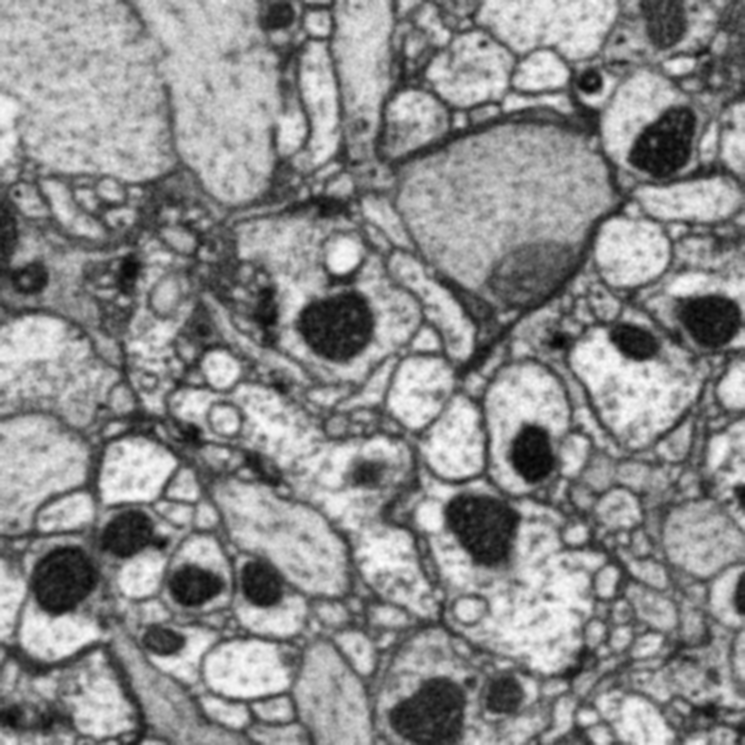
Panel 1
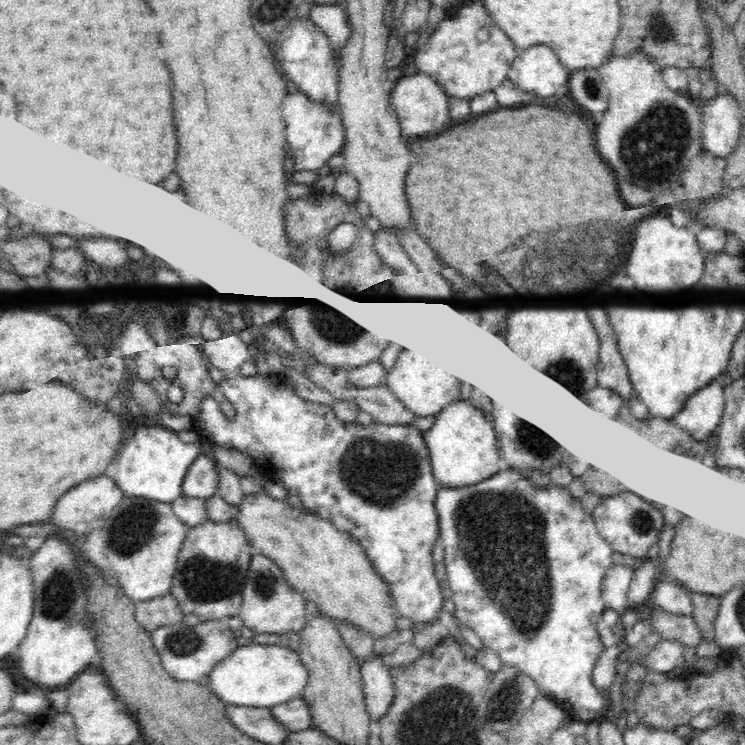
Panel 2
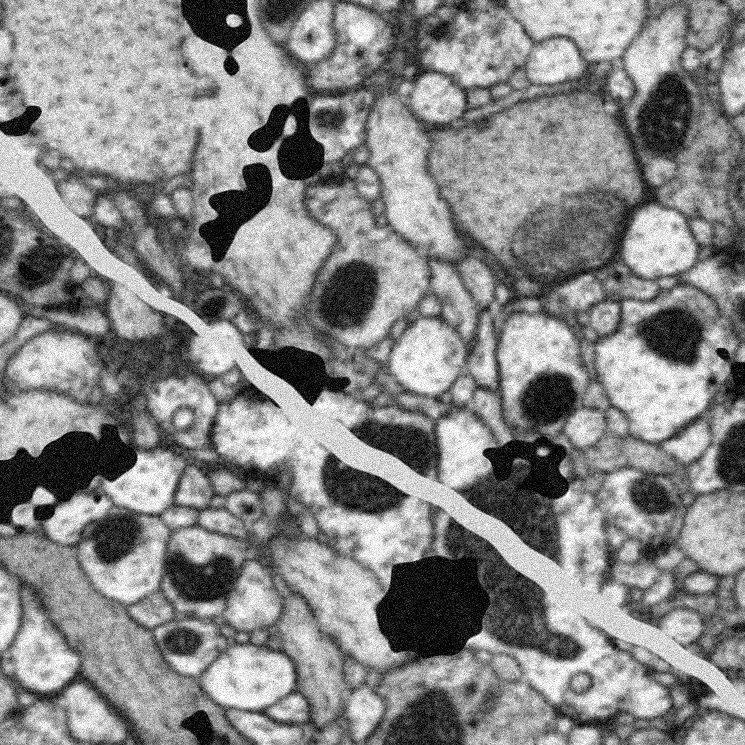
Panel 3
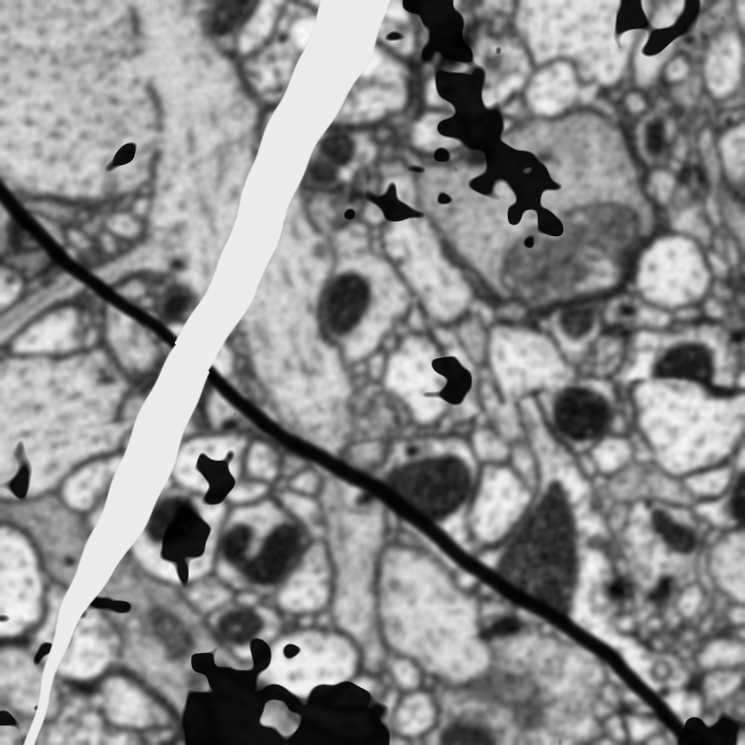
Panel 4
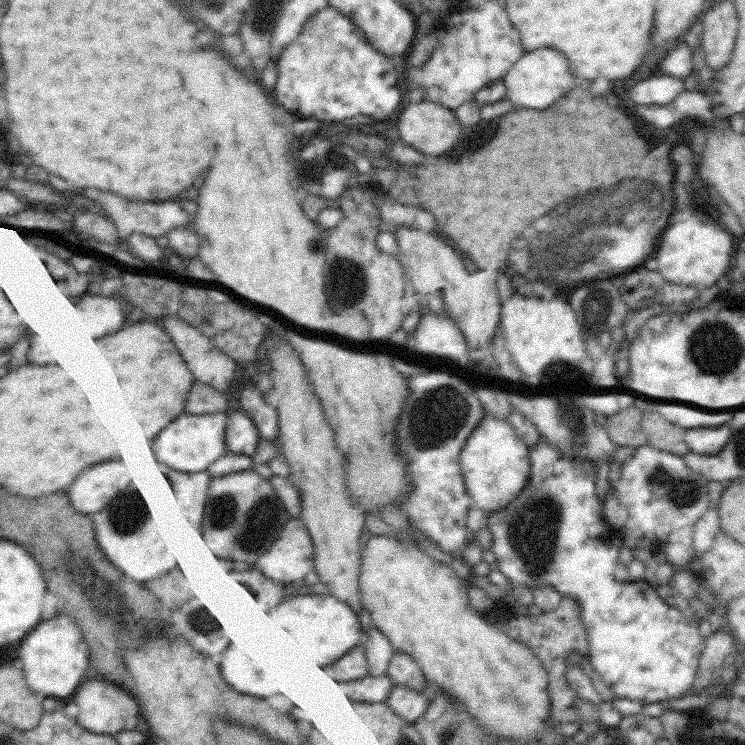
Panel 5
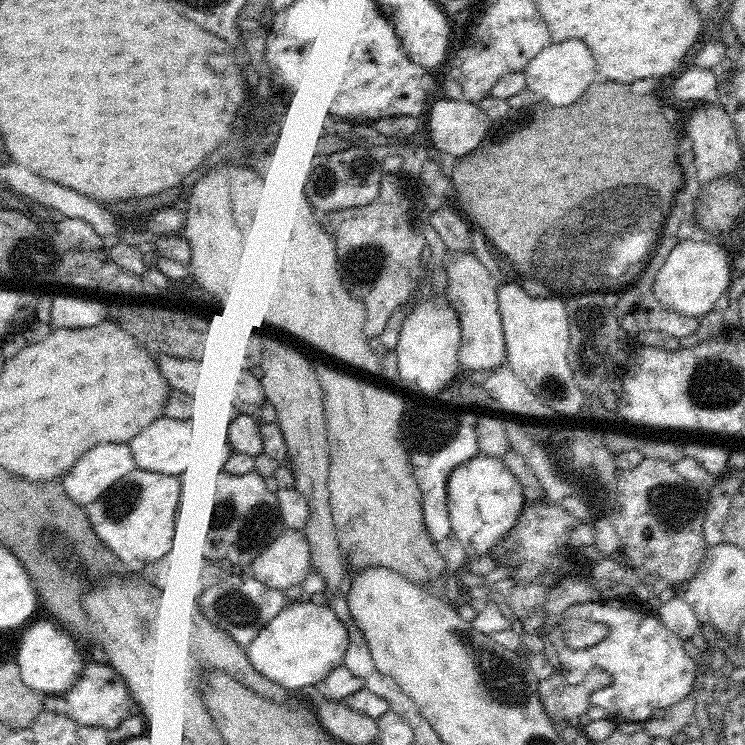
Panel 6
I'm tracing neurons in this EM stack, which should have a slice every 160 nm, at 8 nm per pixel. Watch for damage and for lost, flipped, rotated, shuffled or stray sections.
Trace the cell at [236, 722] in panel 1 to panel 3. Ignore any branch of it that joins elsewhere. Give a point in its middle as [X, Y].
[268, 736]

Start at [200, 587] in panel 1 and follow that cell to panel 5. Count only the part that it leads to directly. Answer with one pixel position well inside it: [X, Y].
[242, 516]

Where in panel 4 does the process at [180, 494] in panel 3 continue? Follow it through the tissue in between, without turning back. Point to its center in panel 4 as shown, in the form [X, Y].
[262, 462]

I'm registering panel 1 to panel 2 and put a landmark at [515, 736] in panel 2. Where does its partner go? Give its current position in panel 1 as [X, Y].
[511, 723]

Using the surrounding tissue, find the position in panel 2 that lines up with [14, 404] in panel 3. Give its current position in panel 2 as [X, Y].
[1, 392]

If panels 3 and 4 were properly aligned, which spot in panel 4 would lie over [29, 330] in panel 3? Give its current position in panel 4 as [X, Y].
[15, 307]

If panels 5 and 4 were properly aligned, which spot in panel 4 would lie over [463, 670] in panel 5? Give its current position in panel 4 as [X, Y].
[481, 689]

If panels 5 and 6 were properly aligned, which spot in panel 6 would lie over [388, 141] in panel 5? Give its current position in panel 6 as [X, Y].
[412, 138]

